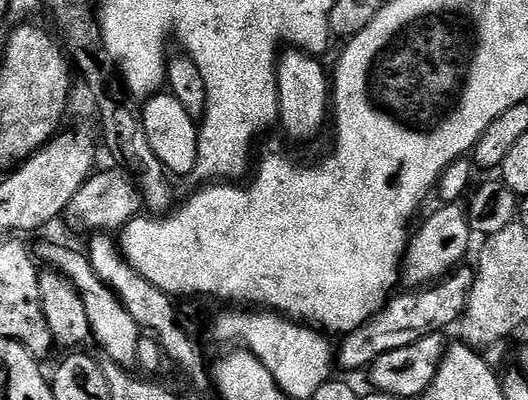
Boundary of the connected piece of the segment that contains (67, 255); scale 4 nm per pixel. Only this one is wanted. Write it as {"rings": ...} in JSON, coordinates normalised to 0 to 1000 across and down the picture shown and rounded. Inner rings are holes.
{"rings":[[[80,605],[68,615],[68,645],[74,658],[116,680],[152,730],[159,760],[167,770],[167,810],[170,813],[170,843],[189,873],[201,883],[199,893],[212,905],[233,910],[258,908],[258,860],[265,843],[265,820],[258,800],[223,753],[223,743],[197,713],[170,663],[159,660],[159,635],[138,625],[133,615],[108,615],[102,605]]]}

